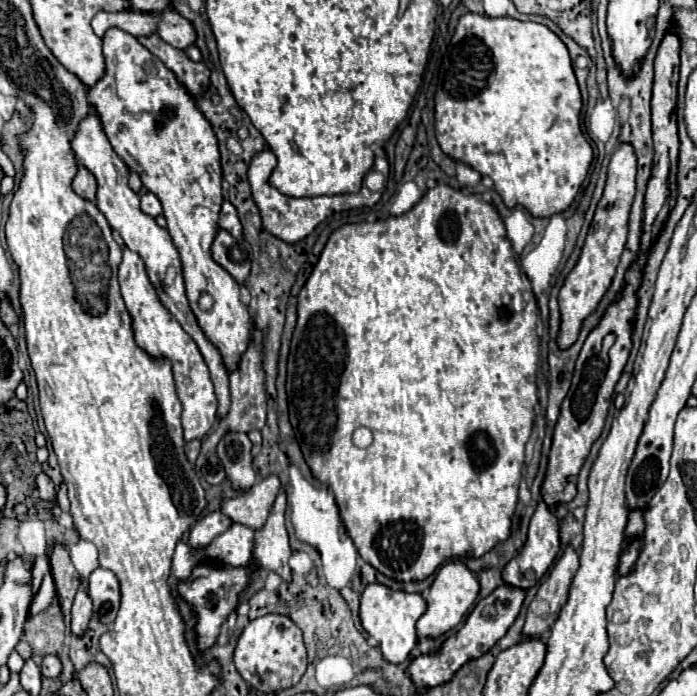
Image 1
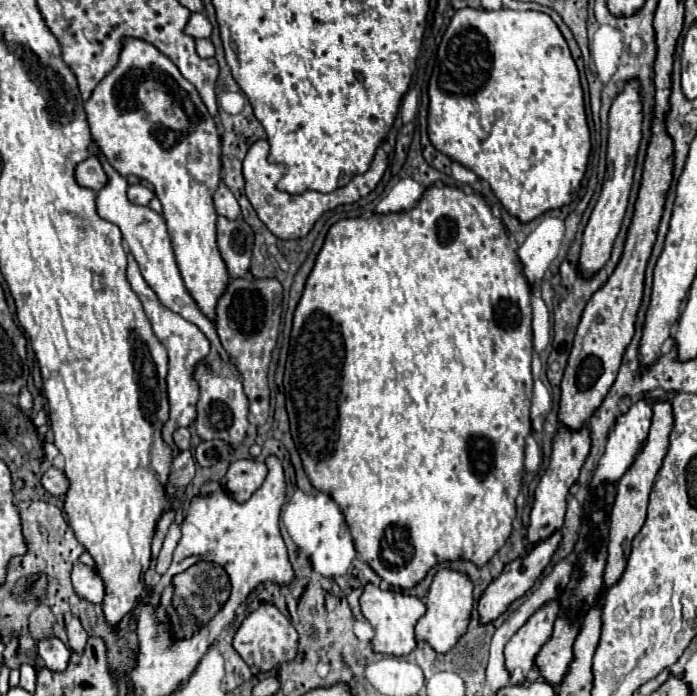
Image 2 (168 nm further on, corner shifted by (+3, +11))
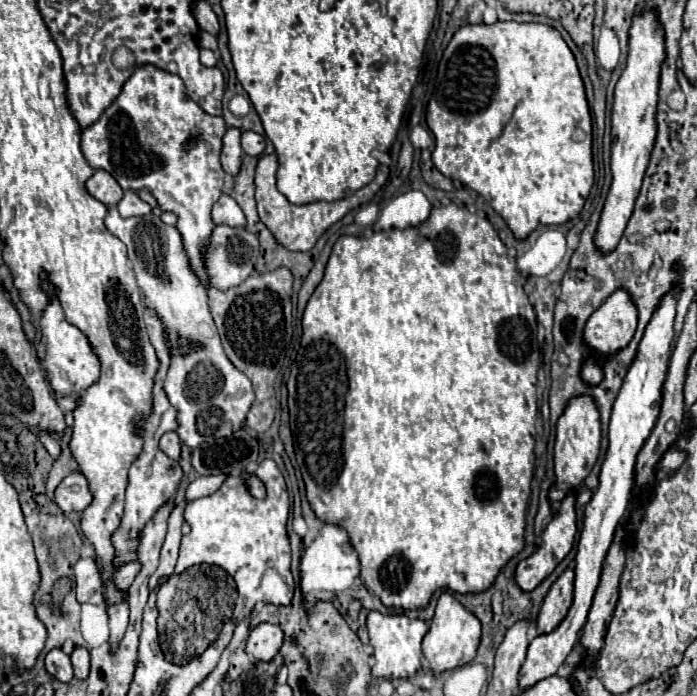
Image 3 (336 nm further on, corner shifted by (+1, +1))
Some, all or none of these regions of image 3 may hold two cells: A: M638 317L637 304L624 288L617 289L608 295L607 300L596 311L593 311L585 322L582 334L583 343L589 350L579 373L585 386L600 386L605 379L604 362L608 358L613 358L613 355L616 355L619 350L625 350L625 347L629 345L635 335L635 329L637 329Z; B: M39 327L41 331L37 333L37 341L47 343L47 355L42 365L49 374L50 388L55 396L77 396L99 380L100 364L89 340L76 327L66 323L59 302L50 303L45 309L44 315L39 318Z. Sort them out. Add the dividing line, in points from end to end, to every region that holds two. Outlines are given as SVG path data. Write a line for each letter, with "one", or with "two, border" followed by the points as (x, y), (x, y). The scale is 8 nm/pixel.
A: one
B: one

